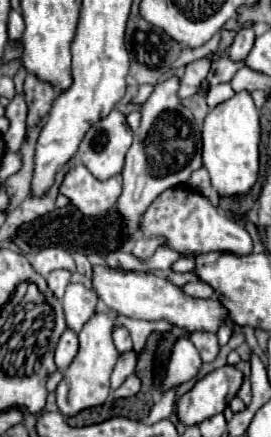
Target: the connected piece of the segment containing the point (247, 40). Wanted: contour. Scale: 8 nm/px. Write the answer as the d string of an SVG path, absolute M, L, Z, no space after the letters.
M245 25L239 29L237 37L235 37L235 43L231 45L231 51L229 51L229 57L239 61L239 59L245 59L253 47L253 41L255 41L255 31L253 31L253 25Z

